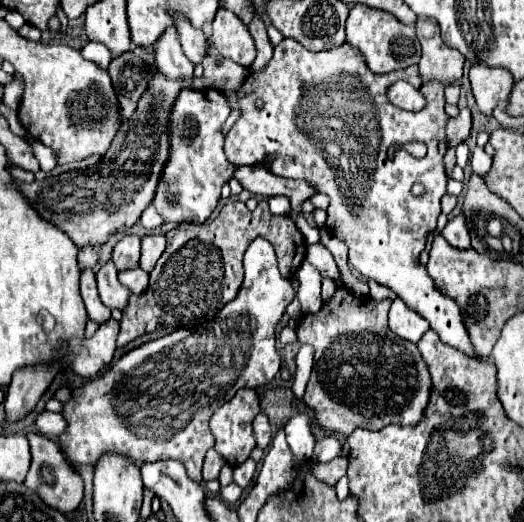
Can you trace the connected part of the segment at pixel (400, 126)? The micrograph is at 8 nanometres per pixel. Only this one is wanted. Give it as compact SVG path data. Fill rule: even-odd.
M285 38L281 44L275 46L273 58L261 72L251 72L235 92L231 90L221 90L221 92L225 94L231 110L241 110L241 118L235 122L235 126L229 130L225 138L225 154L233 166L265 164L265 158L273 152L275 160L269 164L269 170L275 176L303 178L309 184L315 184L319 192L331 198L331 206L327 210L329 214L327 228L339 234L339 238L349 246L349 264L363 278L371 278L391 288L409 308L413 308L427 322L431 322L431 330L439 334L443 344L449 344L477 360L491 360L475 352L461 318L461 308L453 298L443 296L435 288L425 266L419 264L419 254L423 252L427 238L437 228L437 216L441 214L439 200L445 194L445 184L447 184L443 156L447 152L445 124L449 116L445 114L445 98L443 98L441 82L421 80L417 66L409 66L405 70L379 76L367 68L363 54L357 48L351 48L351 44L343 44L339 48L323 50L323 52L309 52L299 42ZM397 80L405 80L413 84L421 94L431 96L431 100L427 100L427 106L421 112L401 110L387 100L387 88ZM255 100L263 100L265 106L257 110ZM407 142L427 144L427 156L415 159L406 152L400 151L393 160L387 158L389 146L407 144ZM415 182L421 182L425 186L423 198L415 198L411 194L411 186Z

